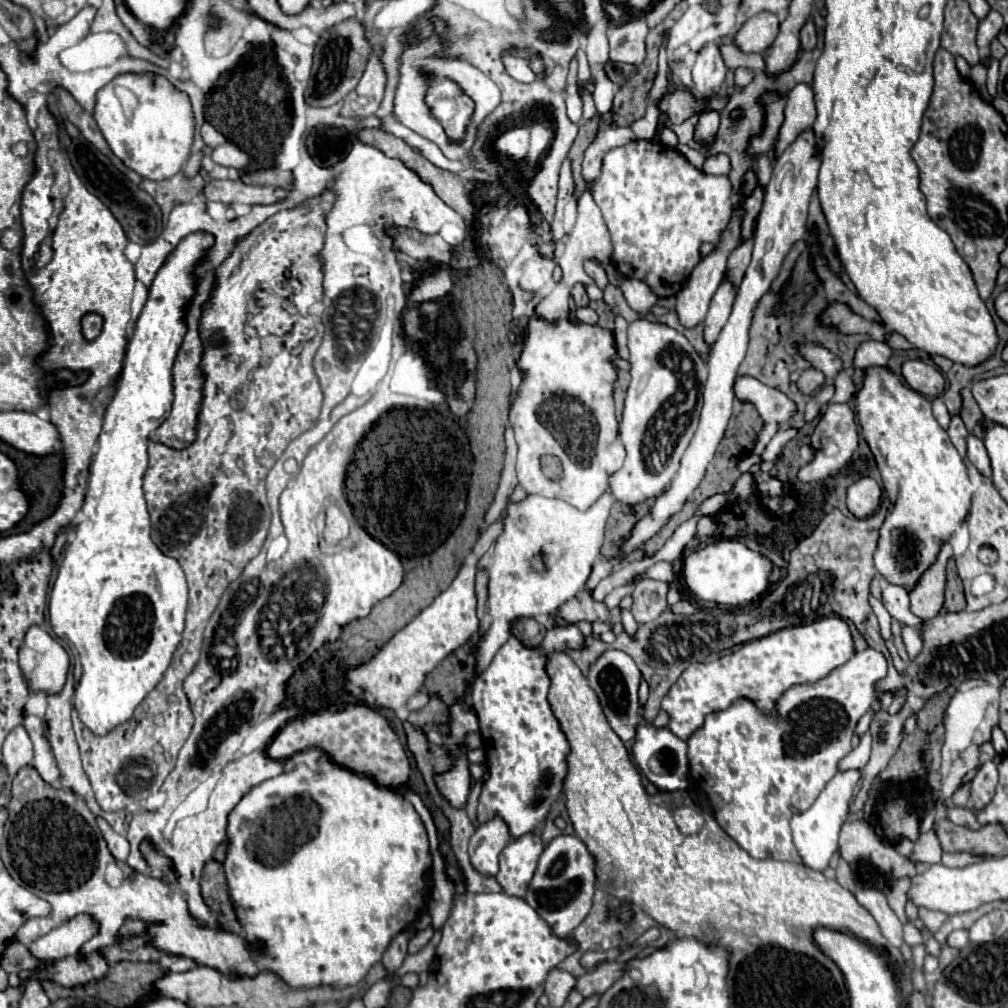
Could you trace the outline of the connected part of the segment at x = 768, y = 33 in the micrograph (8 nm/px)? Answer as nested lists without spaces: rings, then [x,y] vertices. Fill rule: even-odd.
[[[760,12],[752,16],[736,34],[736,46],[742,52],[764,52],[776,38],[780,28],[778,16],[770,12]]]

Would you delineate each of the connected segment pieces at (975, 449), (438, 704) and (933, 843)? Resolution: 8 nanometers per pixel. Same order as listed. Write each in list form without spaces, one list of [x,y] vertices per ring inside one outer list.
[[[968,436],[968,458],[980,470],[980,474],[986,474],[986,478],[992,476],[992,468],[990,468],[990,458],[988,458],[986,446],[976,436]]]
[[[437,696],[430,698],[428,704],[417,712],[410,712],[408,722],[422,727],[428,723],[447,724],[449,721],[448,706]]]
[[[934,828],[928,830],[926,834],[922,834],[916,844],[914,844],[914,854],[910,856],[914,862],[922,860],[926,864],[938,864],[940,862],[940,856],[942,856],[942,848],[940,848],[940,842],[938,842],[938,836],[934,834]]]

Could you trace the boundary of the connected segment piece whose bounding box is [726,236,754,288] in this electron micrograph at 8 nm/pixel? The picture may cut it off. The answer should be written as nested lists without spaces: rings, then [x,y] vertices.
[[[752,238],[742,240],[742,244],[738,248],[732,250],[732,254],[728,256],[728,266],[726,266],[726,280],[738,288],[738,282],[742,282],[742,274],[746,272],[746,266],[750,264],[750,256],[752,256]]]

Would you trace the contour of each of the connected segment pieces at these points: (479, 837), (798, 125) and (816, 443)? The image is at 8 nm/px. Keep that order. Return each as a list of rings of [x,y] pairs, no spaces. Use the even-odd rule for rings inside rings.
[[[498,816],[480,824],[470,838],[470,860],[474,868],[486,876],[498,874],[498,856],[510,842],[510,830]]]
[[[798,84],[790,90],[786,102],[786,114],[782,122],[782,130],[778,132],[778,146],[774,146],[774,158],[778,158],[800,132],[812,128],[816,120],[814,92],[808,84]]]
[[[828,404],[824,416],[820,418],[818,426],[810,434],[810,446],[814,450],[814,458],[798,470],[798,480],[816,482],[816,480],[824,480],[824,478],[836,474],[858,448],[858,430],[856,430],[856,420],[854,420],[852,408],[848,404]]]

